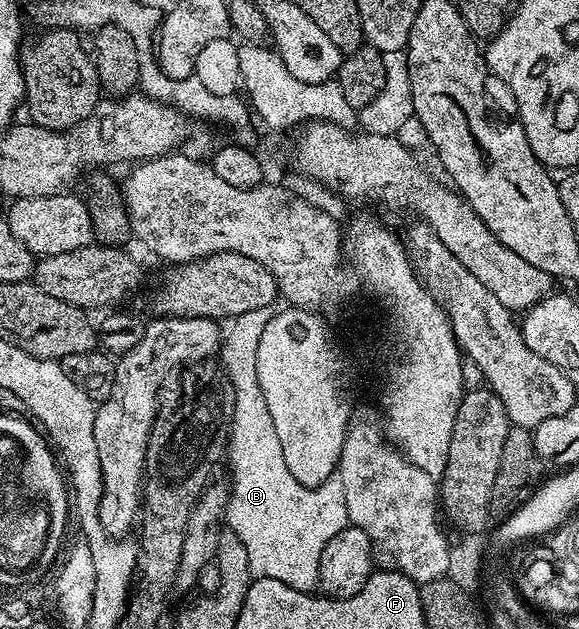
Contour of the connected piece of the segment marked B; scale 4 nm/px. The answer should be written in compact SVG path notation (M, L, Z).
M274 305L259 307L257 311L244 311L244 315L233 318L230 326L222 329L220 342L220 364L228 375L234 392L234 414L230 420L230 439L228 442L228 461L230 457L230 502L224 510L228 518L229 532L235 533L244 543L245 549L253 554L258 541L258 533L266 537L278 537L282 540L283 553L274 561L274 569L265 569L255 564L252 569L254 577L264 579L280 579L280 583L288 583L288 587L313 590L318 585L318 568L320 555L324 547L328 547L328 539L336 535L348 524L346 504L344 503L344 487L331 479L323 485L302 485L292 479L292 471L288 471L288 463L284 463L284 451L280 447L280 439L276 436L276 423L272 423L272 415L268 411L268 403L264 403L264 391L260 391L260 375L256 375L256 350L260 348L260 335L264 335L264 327L274 318Z

